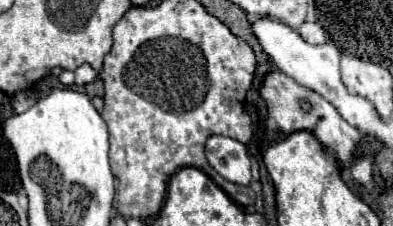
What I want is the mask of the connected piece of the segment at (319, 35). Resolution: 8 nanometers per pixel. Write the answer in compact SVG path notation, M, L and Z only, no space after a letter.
M304 22L296 32L298 32L298 34L300 34L308 44L326 44L326 42L328 42L326 32L324 32L318 24Z

